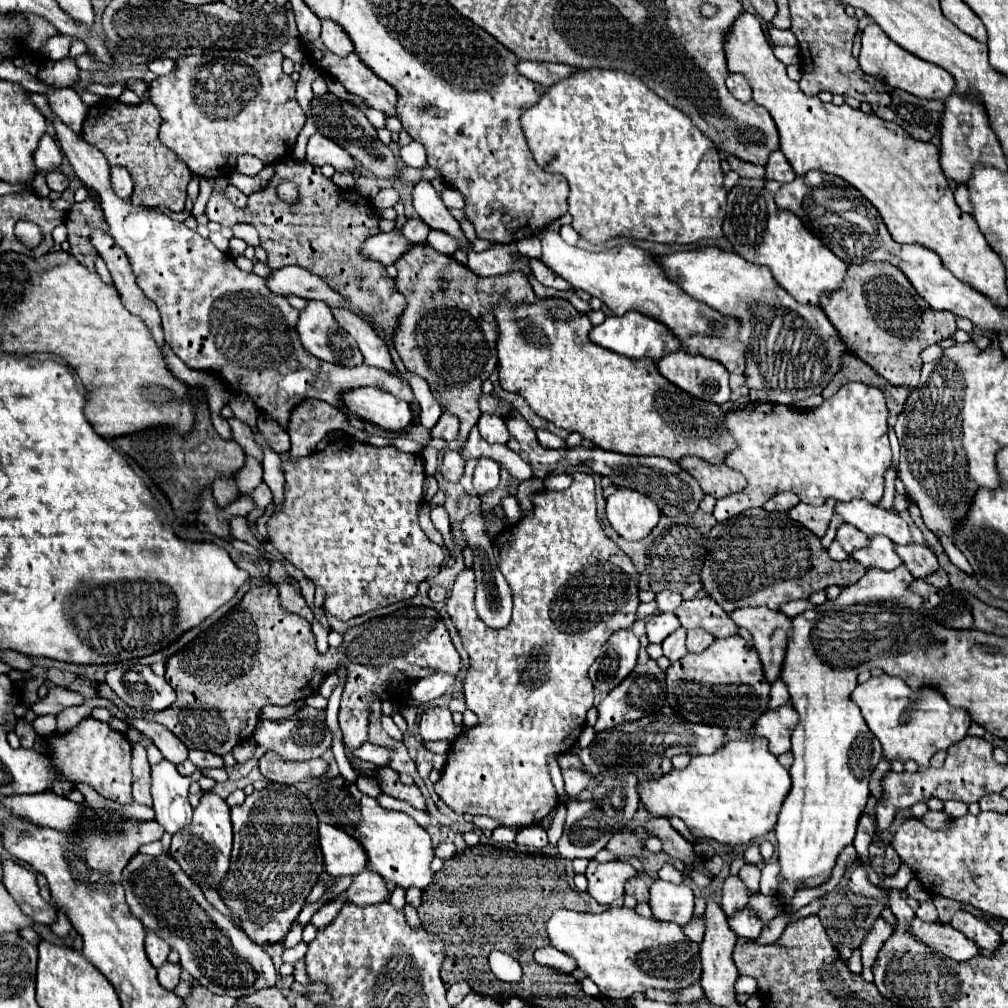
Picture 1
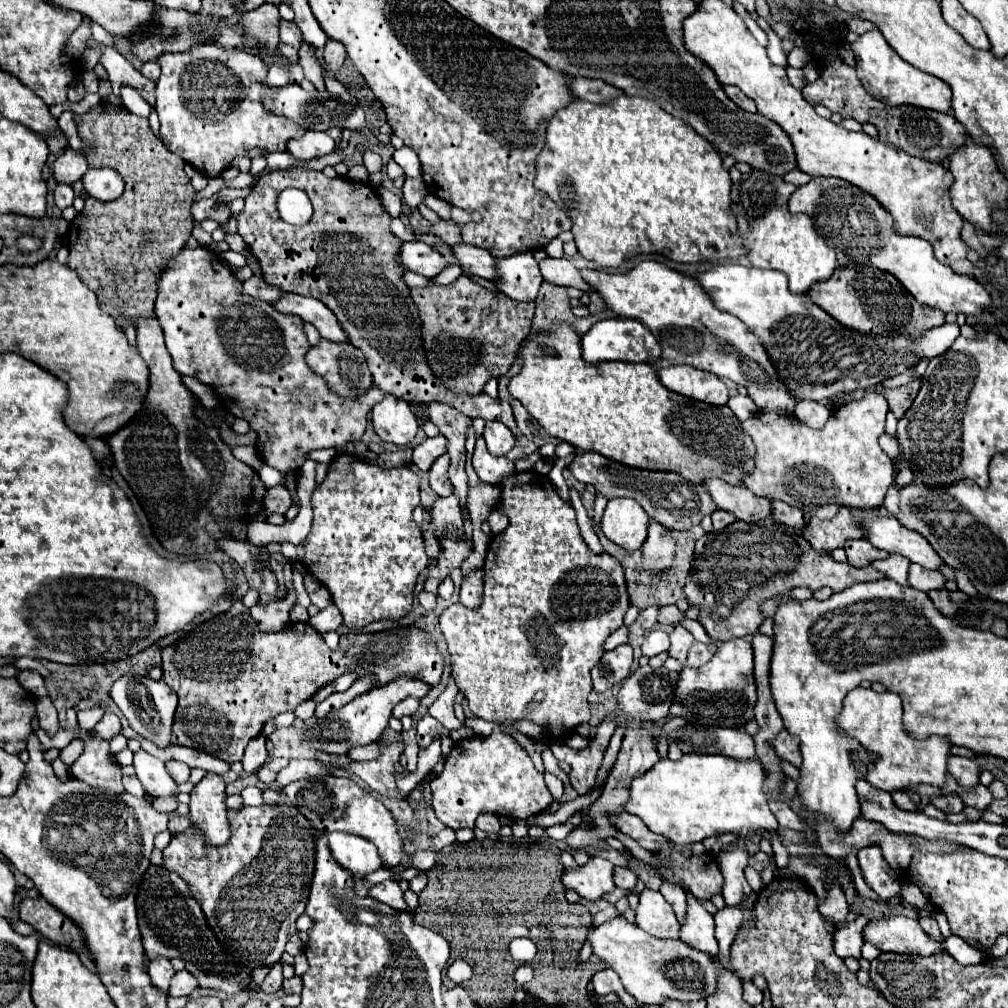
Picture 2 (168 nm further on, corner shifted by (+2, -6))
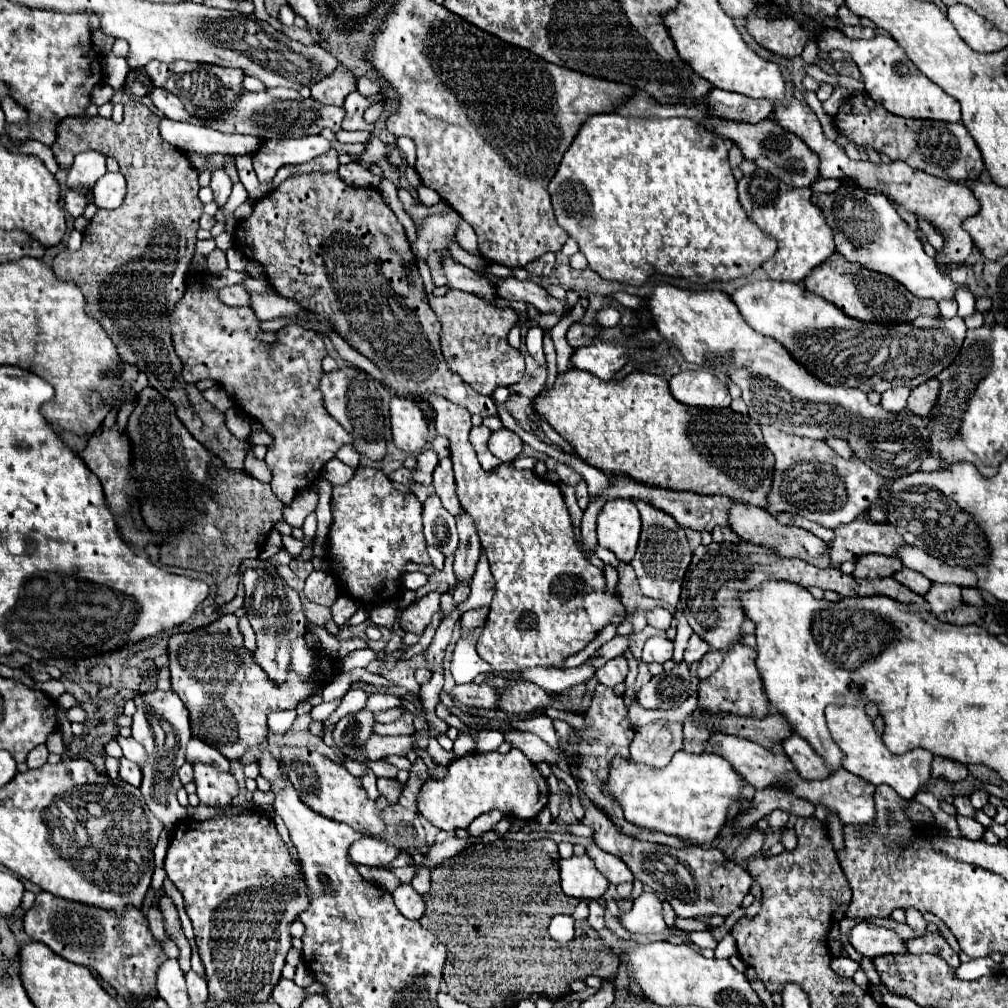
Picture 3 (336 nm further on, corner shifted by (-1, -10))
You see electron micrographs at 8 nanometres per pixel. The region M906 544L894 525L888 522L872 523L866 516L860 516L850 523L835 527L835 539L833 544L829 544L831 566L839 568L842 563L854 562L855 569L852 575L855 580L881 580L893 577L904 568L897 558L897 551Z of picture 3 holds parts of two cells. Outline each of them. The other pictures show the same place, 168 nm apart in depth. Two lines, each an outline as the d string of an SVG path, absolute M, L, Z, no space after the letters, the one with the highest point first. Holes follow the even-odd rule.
M860 516L835 527L835 539L833 544L829 544L831 566L839 568L847 561L856 564L861 557L871 554L894 557L898 549L906 544L894 525L872 523L866 516Z
M871 554L861 557L861 560L857 561L852 575L855 580L881 580L885 577L893 577L903 568L904 565L897 556L886 557L880 554Z

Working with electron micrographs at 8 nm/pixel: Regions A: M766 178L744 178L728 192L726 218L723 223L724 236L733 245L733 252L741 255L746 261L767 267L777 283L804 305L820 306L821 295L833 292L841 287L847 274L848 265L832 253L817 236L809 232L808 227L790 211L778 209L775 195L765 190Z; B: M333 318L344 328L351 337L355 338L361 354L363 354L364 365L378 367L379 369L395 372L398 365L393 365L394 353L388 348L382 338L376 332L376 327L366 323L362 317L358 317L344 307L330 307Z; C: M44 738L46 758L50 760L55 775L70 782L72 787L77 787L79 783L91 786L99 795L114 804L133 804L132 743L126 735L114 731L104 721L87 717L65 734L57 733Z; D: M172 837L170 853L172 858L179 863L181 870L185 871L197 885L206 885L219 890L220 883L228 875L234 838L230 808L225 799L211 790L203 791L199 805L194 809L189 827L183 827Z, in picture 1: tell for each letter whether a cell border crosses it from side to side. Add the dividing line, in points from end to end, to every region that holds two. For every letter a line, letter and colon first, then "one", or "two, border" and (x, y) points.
A: one
B: one
C: one
D: one

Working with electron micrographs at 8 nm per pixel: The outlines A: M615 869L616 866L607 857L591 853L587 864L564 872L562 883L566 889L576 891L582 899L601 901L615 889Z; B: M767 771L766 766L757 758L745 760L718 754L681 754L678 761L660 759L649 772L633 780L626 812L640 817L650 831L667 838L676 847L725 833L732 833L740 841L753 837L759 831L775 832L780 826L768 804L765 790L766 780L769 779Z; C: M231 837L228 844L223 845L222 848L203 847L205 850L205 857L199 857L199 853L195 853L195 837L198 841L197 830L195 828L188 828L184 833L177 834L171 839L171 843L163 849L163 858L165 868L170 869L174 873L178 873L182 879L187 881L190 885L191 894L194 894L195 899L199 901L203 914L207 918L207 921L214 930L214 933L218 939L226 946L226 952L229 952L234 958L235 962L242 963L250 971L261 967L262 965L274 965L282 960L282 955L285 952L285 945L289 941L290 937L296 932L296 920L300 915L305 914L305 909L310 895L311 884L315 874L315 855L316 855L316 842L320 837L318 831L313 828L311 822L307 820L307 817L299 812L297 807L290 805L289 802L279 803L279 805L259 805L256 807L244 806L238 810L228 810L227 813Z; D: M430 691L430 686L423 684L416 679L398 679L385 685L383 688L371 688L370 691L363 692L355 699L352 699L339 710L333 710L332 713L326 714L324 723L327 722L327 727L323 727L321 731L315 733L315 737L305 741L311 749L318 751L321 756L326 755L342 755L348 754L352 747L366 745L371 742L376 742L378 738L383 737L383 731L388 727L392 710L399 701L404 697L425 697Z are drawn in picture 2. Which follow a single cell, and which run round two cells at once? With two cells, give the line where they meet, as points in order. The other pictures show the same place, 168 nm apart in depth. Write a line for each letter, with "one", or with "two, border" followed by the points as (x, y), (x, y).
A: one
B: one
C: one
D: one

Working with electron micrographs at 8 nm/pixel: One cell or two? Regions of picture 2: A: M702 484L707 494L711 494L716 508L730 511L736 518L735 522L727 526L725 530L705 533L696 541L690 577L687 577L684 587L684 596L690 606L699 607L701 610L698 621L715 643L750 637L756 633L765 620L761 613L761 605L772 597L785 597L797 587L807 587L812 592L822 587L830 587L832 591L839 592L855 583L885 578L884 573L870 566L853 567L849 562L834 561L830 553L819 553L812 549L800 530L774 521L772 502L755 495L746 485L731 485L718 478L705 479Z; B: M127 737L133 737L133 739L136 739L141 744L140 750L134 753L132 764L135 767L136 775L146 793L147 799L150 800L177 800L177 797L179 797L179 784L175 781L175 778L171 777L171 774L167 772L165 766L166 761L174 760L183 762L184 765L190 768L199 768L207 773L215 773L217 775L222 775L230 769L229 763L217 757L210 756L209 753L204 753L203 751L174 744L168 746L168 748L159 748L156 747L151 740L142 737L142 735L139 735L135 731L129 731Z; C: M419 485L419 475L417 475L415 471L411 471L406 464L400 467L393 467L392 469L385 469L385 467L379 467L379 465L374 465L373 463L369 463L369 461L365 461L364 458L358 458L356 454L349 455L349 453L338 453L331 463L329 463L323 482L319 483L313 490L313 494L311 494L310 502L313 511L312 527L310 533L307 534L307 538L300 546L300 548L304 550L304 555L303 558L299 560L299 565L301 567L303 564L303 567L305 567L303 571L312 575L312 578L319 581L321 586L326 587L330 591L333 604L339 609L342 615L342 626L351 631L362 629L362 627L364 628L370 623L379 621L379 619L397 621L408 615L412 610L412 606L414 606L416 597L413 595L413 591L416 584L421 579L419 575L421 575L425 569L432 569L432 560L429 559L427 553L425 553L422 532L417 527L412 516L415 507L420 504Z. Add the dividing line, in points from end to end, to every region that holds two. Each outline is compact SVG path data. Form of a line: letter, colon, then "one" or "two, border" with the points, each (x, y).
A: two, border (771, 516), (769, 515), (755, 521), (736, 520)
B: two, border (140, 749), (143, 748), (164, 762)
C: one

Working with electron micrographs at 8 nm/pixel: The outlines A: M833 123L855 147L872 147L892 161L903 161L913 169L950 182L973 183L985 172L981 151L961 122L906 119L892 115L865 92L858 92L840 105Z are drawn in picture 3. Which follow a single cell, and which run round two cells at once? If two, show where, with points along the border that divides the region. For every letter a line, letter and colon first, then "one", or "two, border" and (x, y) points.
A: one

